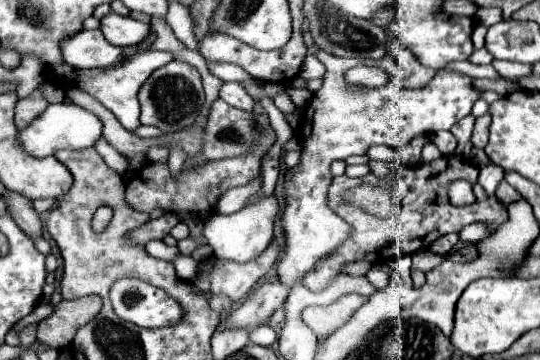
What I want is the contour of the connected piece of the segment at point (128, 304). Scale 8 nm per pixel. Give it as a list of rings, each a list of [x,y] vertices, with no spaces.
[[[121,278],[111,286],[111,304],[113,310],[119,318],[125,318],[125,322],[131,322],[135,326],[141,328],[165,328],[165,326],[175,326],[185,318],[185,310],[183,306],[171,298],[165,290],[151,286],[143,280],[135,280],[135,278]]]

